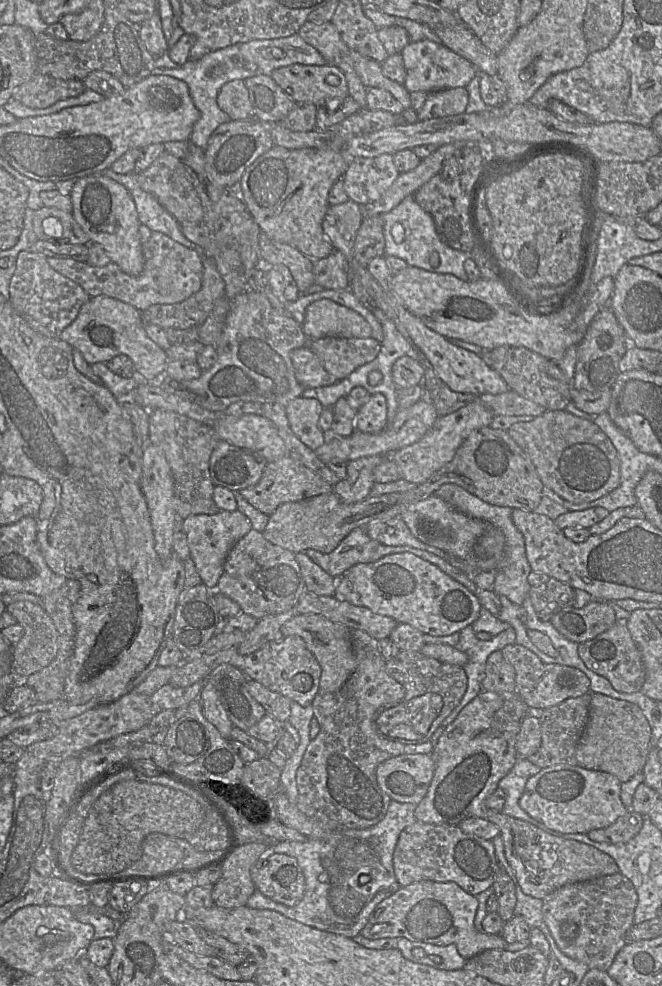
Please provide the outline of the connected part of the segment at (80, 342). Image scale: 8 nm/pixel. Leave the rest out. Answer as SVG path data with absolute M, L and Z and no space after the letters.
M99 295L90 297L83 304L76 319L61 333L60 339L77 349L90 365L107 363L117 355L131 358L137 374L143 382L158 381L166 373L168 356L163 348L147 335L142 312L118 299Z

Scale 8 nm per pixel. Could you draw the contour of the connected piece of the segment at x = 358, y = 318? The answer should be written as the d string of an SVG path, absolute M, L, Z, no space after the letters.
M330 299L311 303L306 308L301 326L307 339L368 338L372 331L370 324L359 313Z

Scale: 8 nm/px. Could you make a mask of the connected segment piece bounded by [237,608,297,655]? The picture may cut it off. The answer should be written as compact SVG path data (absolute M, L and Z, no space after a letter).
M295 608L283 613L268 615L258 620L256 626L246 632L244 641L237 647L242 655L253 653L262 648L267 642L279 640L283 636L280 632L281 626L293 617Z

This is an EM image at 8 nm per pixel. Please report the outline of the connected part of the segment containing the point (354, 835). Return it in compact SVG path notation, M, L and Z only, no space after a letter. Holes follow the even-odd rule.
M392 800L384 818L378 824L369 828L341 830L334 832L326 839L270 843L271 852L287 854L297 860L305 877L304 896L298 904L290 907L271 900L256 889L249 897L246 905L253 909L269 909L279 912L290 919L319 930L349 938L356 937L367 924L376 906L401 887L394 872L393 854L402 830L416 821L415 808L416 805L412 803ZM361 874L368 875L370 880L366 883L360 883L359 876Z

